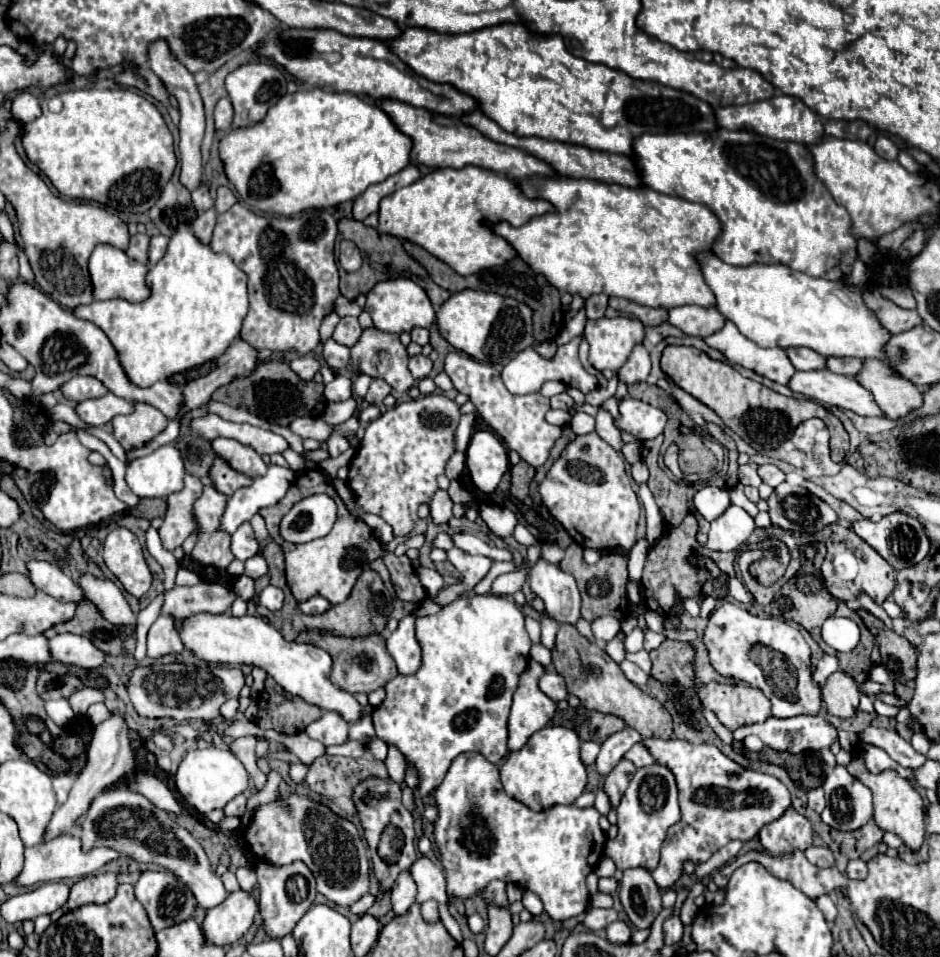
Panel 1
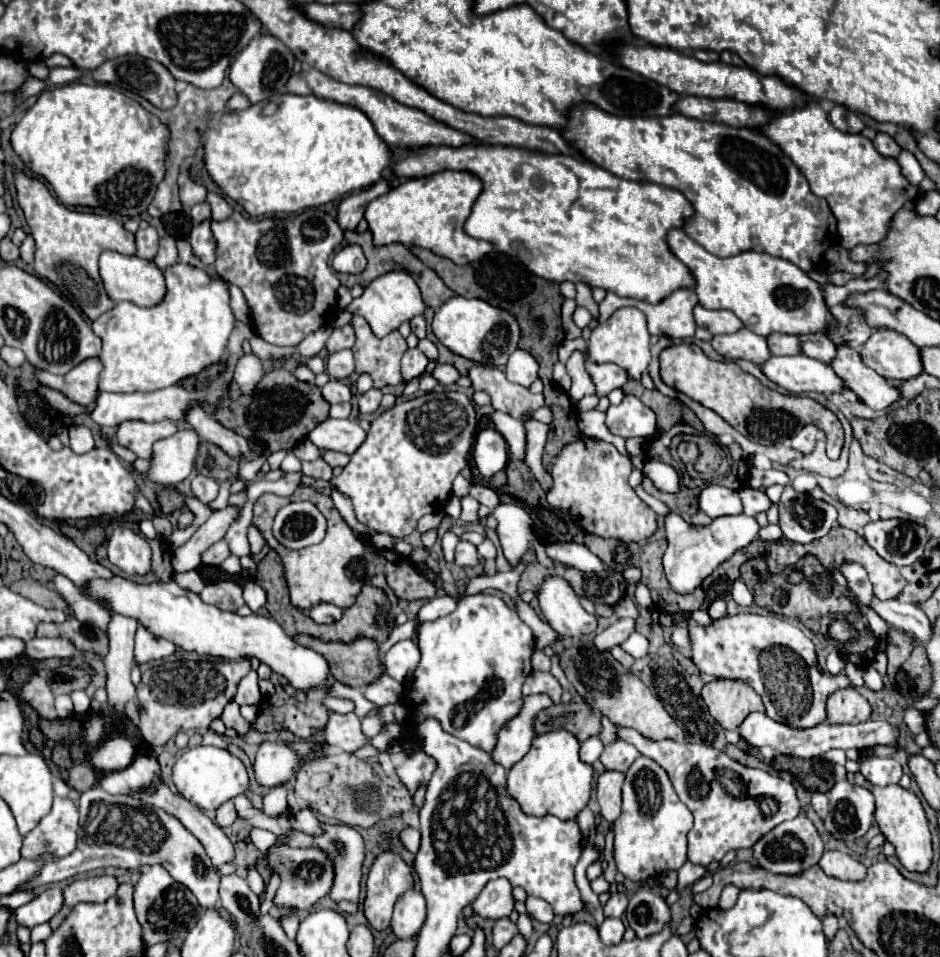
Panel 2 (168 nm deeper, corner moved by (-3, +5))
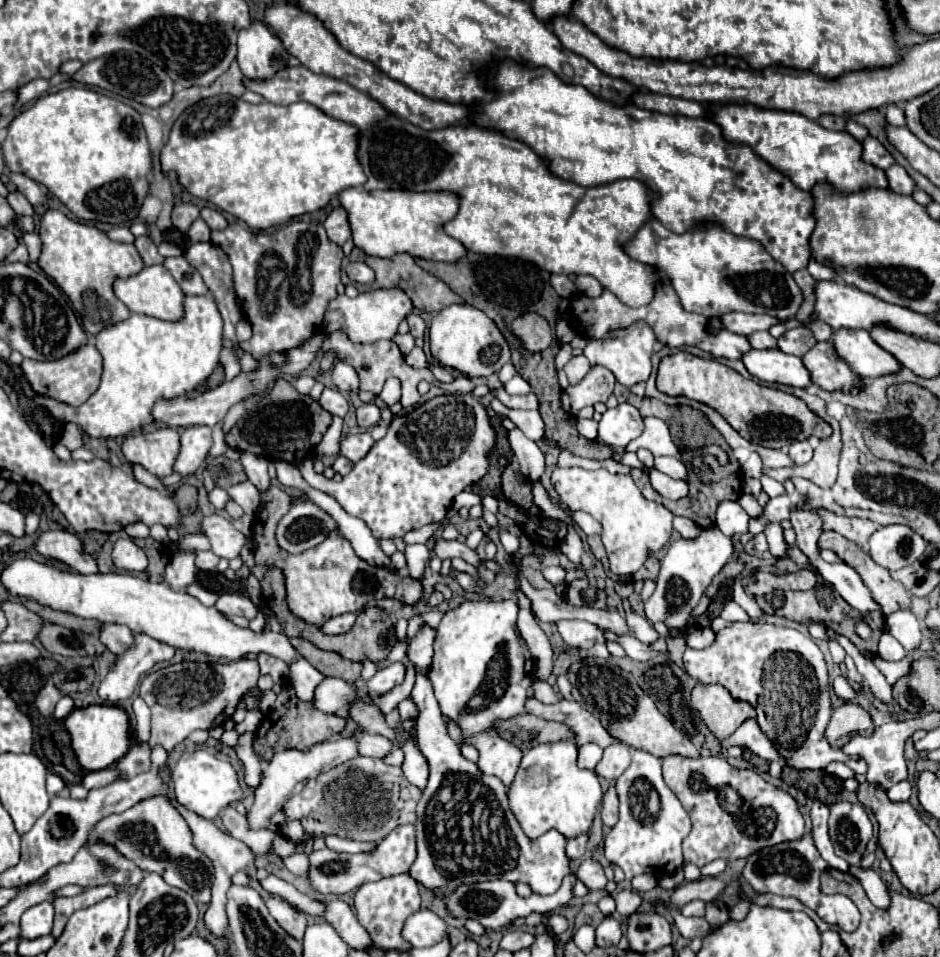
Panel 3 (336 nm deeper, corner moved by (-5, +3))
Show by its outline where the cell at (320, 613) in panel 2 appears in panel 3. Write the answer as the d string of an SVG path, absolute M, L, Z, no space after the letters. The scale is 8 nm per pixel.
M340 614L340 616L334 616L330 620L326 620L322 624L322 632L324 634L344 634L352 628L356 616L354 614Z

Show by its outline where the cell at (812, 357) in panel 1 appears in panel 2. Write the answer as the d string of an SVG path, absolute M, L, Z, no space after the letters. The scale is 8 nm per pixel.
M768 334L766 336L768 348L774 356L792 356L800 354L800 342L796 336L790 334Z

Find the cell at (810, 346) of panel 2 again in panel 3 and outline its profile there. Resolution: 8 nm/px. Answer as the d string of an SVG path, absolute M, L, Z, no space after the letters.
M804 326L788 330L784 336L778 338L778 348L794 356L804 356L814 344L816 344L814 334L810 332L810 328L804 328Z

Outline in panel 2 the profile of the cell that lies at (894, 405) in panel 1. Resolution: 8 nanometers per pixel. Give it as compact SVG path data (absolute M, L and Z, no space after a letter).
M840 346L828 366L838 374L838 378L842 378L848 390L852 390L864 404L874 410L886 410L900 398L896 386L888 384L884 378L880 378L880 374L860 362L858 350Z

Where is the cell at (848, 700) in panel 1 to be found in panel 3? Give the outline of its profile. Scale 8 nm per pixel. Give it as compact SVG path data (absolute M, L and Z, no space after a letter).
M844 702L838 706L828 722L826 738L832 748L842 748L856 732L870 734L874 732L874 722L870 714L856 702Z

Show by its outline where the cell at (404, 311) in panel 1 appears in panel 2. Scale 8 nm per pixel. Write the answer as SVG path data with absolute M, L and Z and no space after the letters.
M396 270L396 272L388 272L376 280L372 280L366 288L364 294L360 298L354 298L344 310L350 314L360 314L368 326L372 328L376 338L384 338L386 334L390 334L392 330L396 330L402 322L412 320L418 314L424 314L424 302L420 298L420 290L416 286L416 282L412 280L412 276L404 270Z

